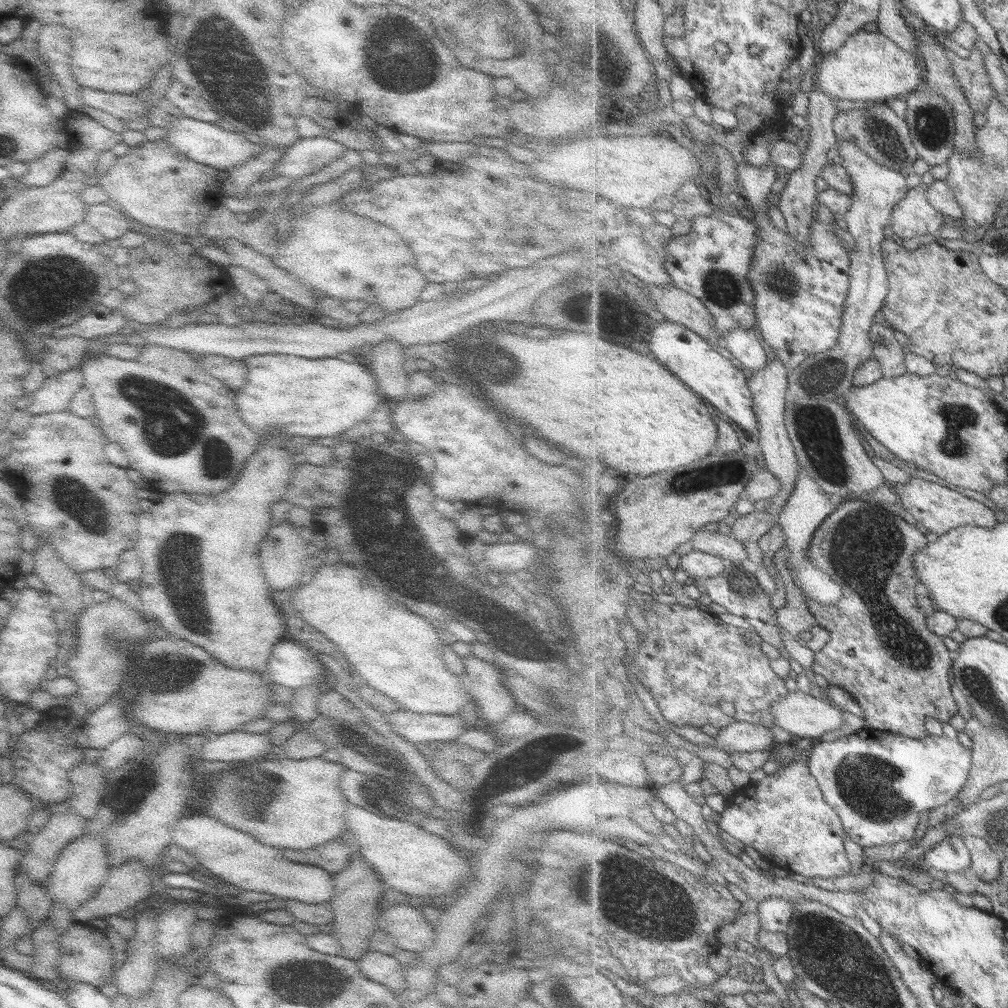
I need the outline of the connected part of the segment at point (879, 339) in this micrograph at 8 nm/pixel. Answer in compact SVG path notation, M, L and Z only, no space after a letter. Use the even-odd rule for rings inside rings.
M880 318L872 328L871 338L875 346L875 358L882 365L885 378L898 378L909 373L906 366L905 346L894 334L895 328Z

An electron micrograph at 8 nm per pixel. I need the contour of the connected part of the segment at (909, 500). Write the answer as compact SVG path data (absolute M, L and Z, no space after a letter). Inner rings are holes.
M914 478L908 484L888 484L889 488L898 494L901 507L910 512L919 522L919 526L942 536L959 526L981 526L996 528L1001 522L996 516L995 510L986 506L974 498L969 498L952 488L946 488L942 484L935 484Z

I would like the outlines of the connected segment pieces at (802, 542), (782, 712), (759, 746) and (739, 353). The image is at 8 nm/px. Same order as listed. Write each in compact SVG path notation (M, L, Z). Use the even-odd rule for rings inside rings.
M804 468L801 470L794 496L790 502L784 505L783 511L779 514L779 525L785 530L787 546L789 548L788 567L794 582L802 589L802 592L810 598L819 602L822 606L838 604L845 595L844 587L834 580L822 567L815 565L809 559L812 543L814 542L817 530L831 517L837 509L827 490Z
M799 690L790 694L790 697L782 698L780 702L772 703L772 714L774 714L778 726L791 732L799 739L820 739L824 734L834 732L834 730L844 730L846 726L844 710L833 703L829 703L826 699L820 700L820 698L815 698L810 696L809 693L800 692Z
M733 722L714 737L718 748L727 753L769 751L777 745L769 726L753 722Z
M738 327L731 333L723 341L724 347L741 362L742 366L755 373L768 364L770 348L761 337L762 332L757 328Z

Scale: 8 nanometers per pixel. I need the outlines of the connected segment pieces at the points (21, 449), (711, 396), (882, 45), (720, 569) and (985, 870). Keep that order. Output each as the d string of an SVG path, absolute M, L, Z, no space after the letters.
M68 409L55 413L39 414L33 417L30 426L22 432L14 432L12 435L12 452L5 458L7 469L5 476L10 484L14 486L19 497L24 500L24 511L28 515L29 525L35 532L37 538L46 539L58 553L58 556L72 569L79 573L90 572L91 570L103 569L105 571L114 571L119 563L120 555L129 548L135 546L139 537L138 523L139 516L145 511L141 506L141 500L137 498L137 490L134 481L128 479L126 467L110 463L104 453L104 446L109 442L102 428L98 423L90 422L89 418L82 418L74 411Z
M668 319L664 324L654 326L650 334L650 348L654 350L650 352L653 356L658 357L661 363L684 379L688 386L701 394L719 413L736 422L750 434L760 432L750 378L747 378L742 369L737 368L730 358L720 354L718 347L696 331Z
M862 30L856 33L846 41L842 48L827 57L820 57L818 64L819 69L815 75L815 80L818 80L818 84L822 85L830 96L839 98L839 100L889 101L895 98L898 99L904 94L909 96L926 85L926 69L924 68L923 58L918 57L911 51L904 50L904 47L894 42L880 30L876 32Z
M692 550L682 557L681 567L693 576L694 581L704 581L720 576L729 567L728 561L704 551Z
M968 836L965 841L972 853L973 872L978 873L985 882L995 881L1002 874L1003 856L985 838Z

